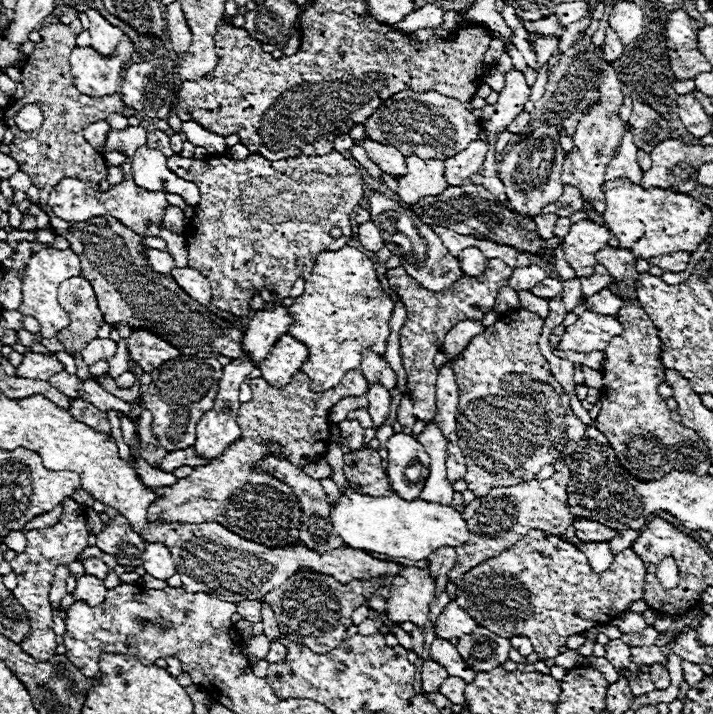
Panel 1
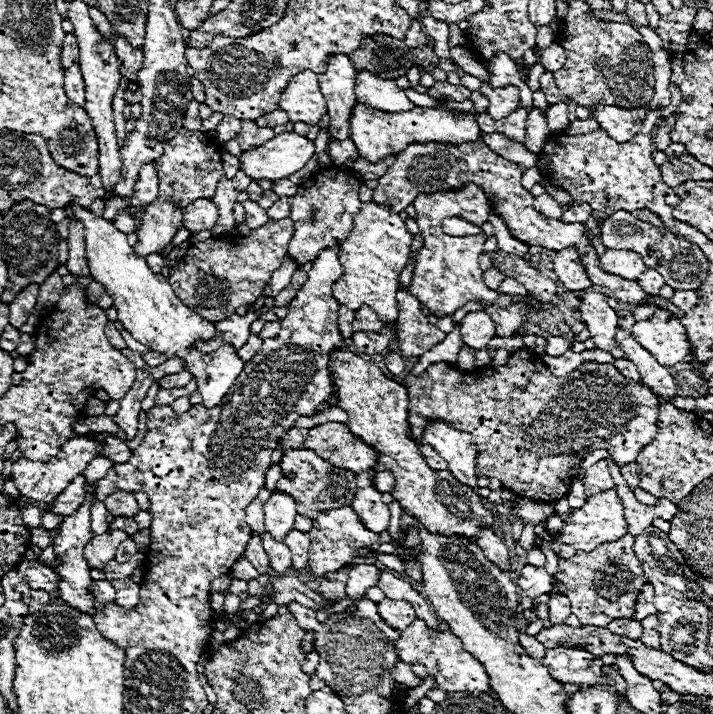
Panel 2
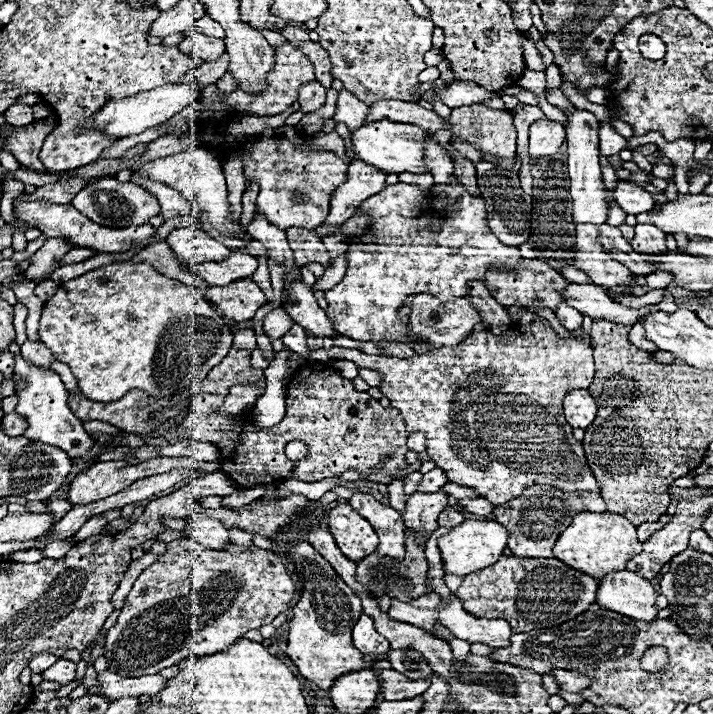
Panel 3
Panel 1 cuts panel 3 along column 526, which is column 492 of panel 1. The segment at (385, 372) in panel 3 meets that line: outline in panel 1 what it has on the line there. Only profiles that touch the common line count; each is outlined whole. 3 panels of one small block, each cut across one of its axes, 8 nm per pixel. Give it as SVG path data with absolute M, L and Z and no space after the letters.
M526 308L502 314L496 324L474 336L464 352L454 360L454 374L458 382L458 446L466 458L464 480L468 490L472 490L478 498L488 494L492 486L514 486L516 482L534 478L544 464L554 464L558 458L572 454L578 440L584 436L584 424L572 414L570 396L564 392L564 388L558 384L556 392L554 386L542 382L546 378L554 378L548 360L538 348L542 326L544 320Z

